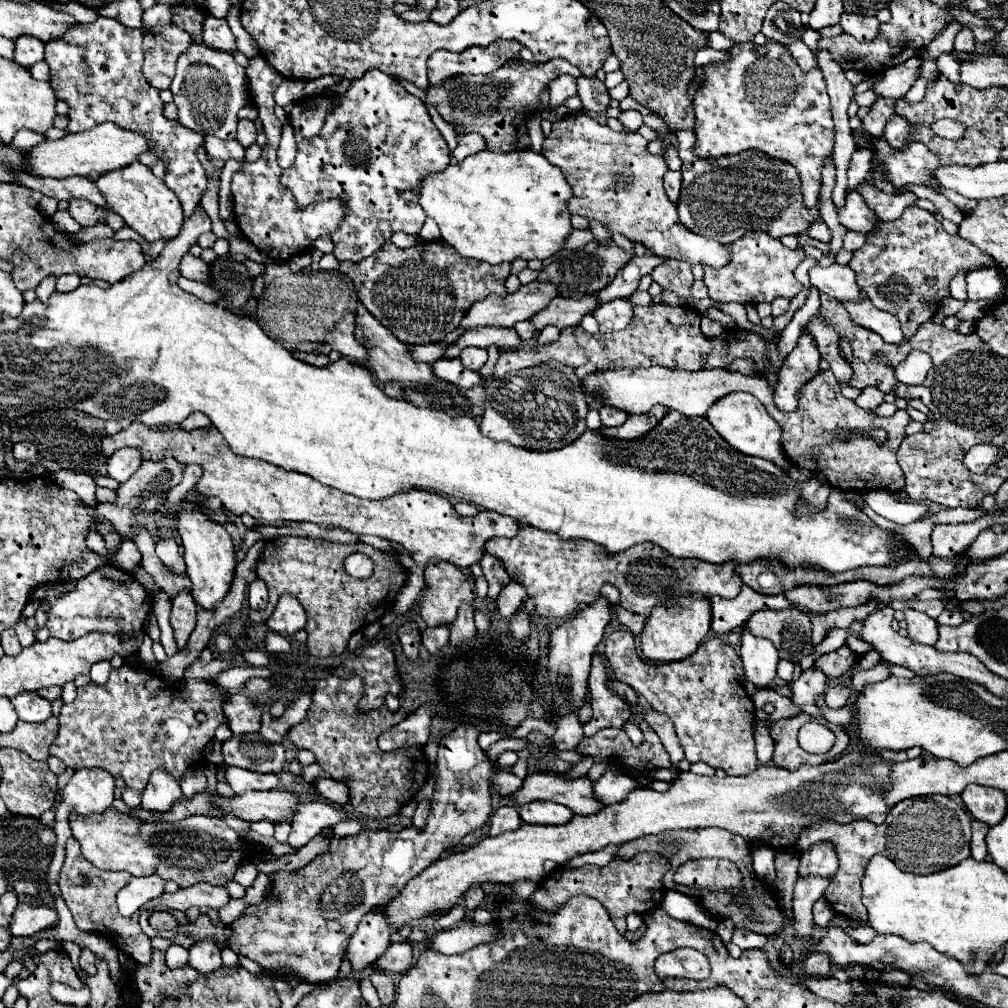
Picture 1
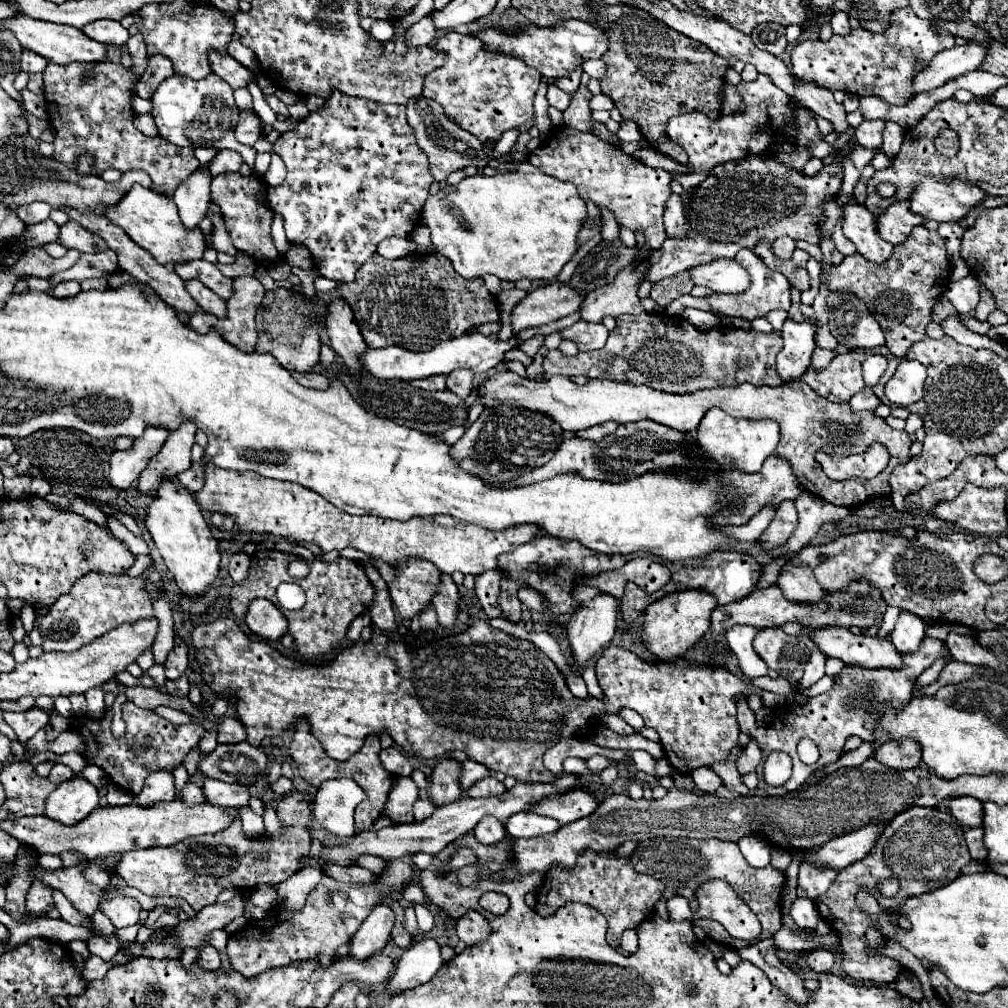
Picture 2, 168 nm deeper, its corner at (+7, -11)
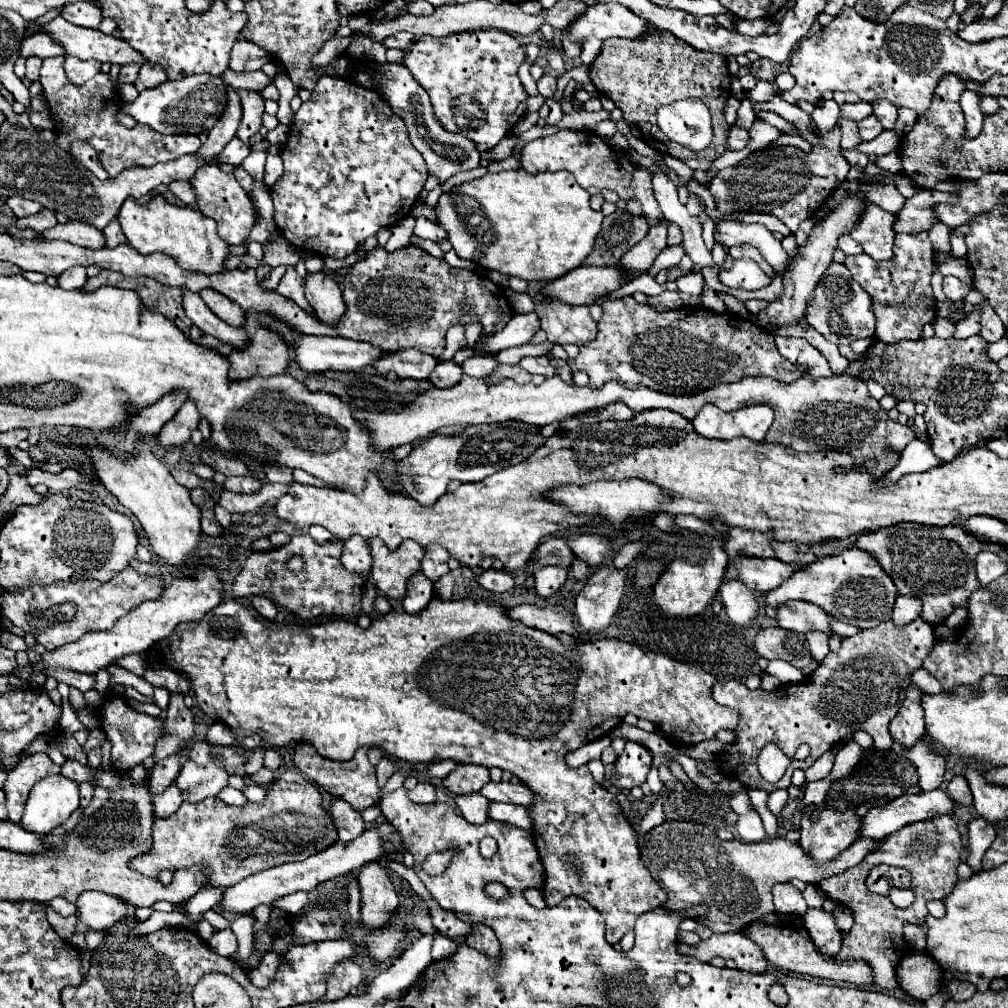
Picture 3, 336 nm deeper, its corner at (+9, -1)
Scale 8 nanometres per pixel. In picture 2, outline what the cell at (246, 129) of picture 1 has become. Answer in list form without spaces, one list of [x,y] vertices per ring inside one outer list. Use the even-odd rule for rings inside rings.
[[[252,109],[242,111],[236,125],[236,141],[240,141],[242,145],[254,145],[258,141],[260,129],[262,129],[262,123],[256,117],[256,113]]]

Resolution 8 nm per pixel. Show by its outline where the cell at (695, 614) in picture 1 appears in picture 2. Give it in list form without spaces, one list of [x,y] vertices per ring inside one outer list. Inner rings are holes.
[[[680,591],[666,595],[652,603],[644,613],[644,629],[642,629],[642,645],[648,653],[652,653],[658,661],[674,661],[686,653],[686,649],[694,647],[698,639],[710,629],[710,613],[716,607],[716,599],[702,591]]]

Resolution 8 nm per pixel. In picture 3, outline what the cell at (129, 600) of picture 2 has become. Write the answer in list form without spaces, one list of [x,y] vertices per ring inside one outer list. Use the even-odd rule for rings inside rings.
[[[126,567],[120,571],[112,581],[100,583],[100,581],[58,581],[46,587],[24,587],[18,593],[4,593],[2,613],[24,633],[30,633],[36,637],[40,645],[46,647],[46,651],[54,651],[66,643],[78,641],[84,633],[90,631],[108,631],[114,627],[114,623],[124,617],[130,609],[138,607],[140,603],[148,599],[160,597],[164,585],[156,577],[142,579],[134,569]]]

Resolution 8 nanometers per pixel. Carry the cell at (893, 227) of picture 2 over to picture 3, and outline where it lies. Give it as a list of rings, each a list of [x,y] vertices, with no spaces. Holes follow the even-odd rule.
[[[920,191],[914,197],[906,199],[902,211],[898,213],[898,221],[894,225],[896,233],[922,233],[930,231],[932,225],[938,221],[934,215],[934,207],[940,203],[956,205],[954,193],[940,193],[940,191]]]

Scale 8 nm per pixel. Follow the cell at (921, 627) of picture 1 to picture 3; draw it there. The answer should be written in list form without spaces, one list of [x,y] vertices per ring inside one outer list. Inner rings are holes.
[[[898,595],[898,597],[896,597],[896,603],[894,603],[892,621],[894,621],[896,625],[908,625],[908,623],[912,623],[916,617],[920,617],[920,613],[922,613],[920,599]]]

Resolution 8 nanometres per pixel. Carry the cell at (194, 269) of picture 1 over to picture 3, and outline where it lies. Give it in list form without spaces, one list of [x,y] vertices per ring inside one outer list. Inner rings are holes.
[[[204,289],[200,293],[200,297],[204,299],[204,303],[210,307],[210,311],[214,315],[218,315],[224,323],[232,325],[232,327],[244,327],[246,323],[246,313],[240,309],[240,305],[236,305],[234,301],[230,301],[228,297],[222,297],[220,293],[216,293],[214,289]]]

